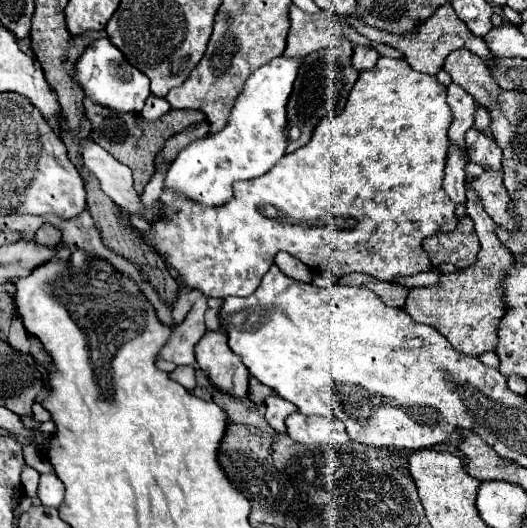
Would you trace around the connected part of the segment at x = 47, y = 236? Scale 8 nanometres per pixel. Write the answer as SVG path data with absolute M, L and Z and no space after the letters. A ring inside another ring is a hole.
M42 225L36 231L36 241L42 245L58 245L60 243L60 229L54 225Z

